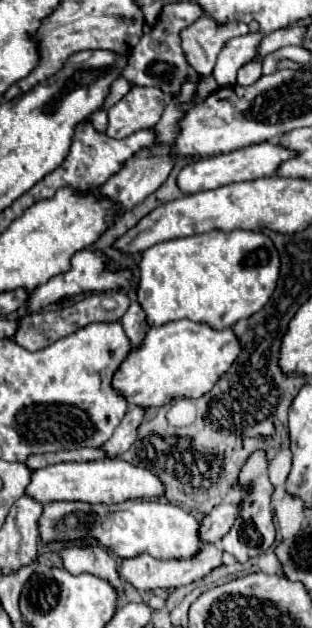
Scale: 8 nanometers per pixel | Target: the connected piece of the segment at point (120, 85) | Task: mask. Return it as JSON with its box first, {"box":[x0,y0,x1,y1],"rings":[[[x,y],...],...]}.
{"box":[103,77,129,109],"rings":[[[119,77],[119,79],[115,79],[115,83],[111,85],[111,91],[109,91],[109,95],[107,95],[107,99],[105,99],[105,103],[103,103],[103,109],[109,109],[111,105],[115,105],[127,91],[129,91],[129,83],[127,83],[127,79],[123,79],[123,77]]]}

